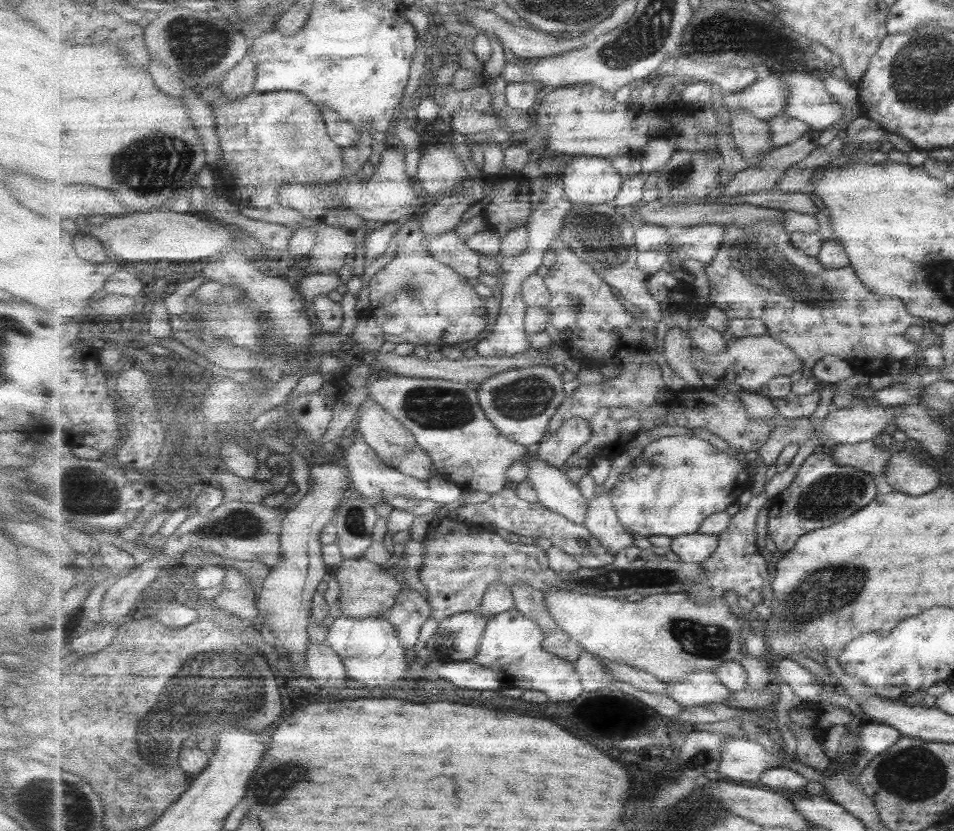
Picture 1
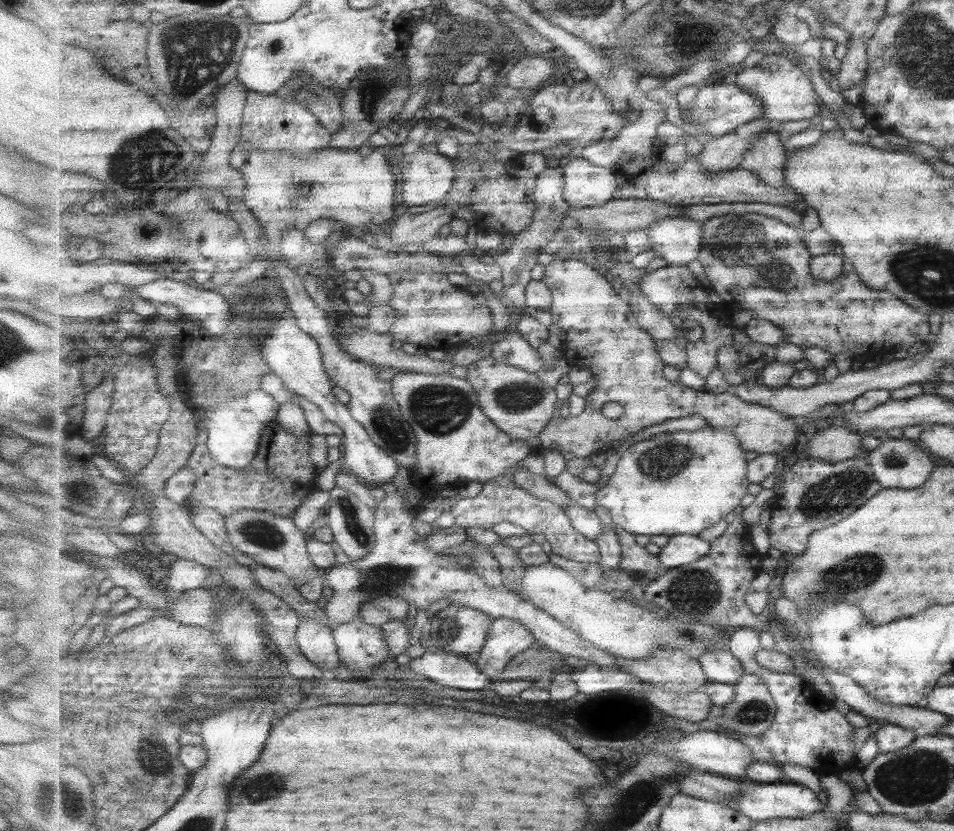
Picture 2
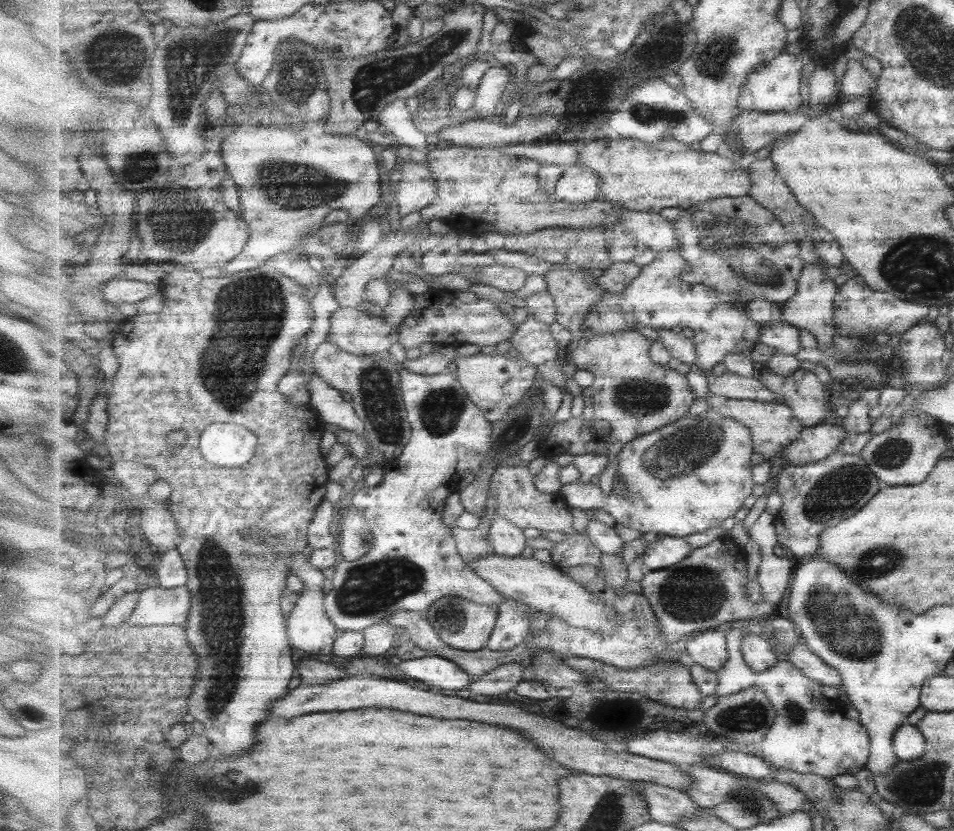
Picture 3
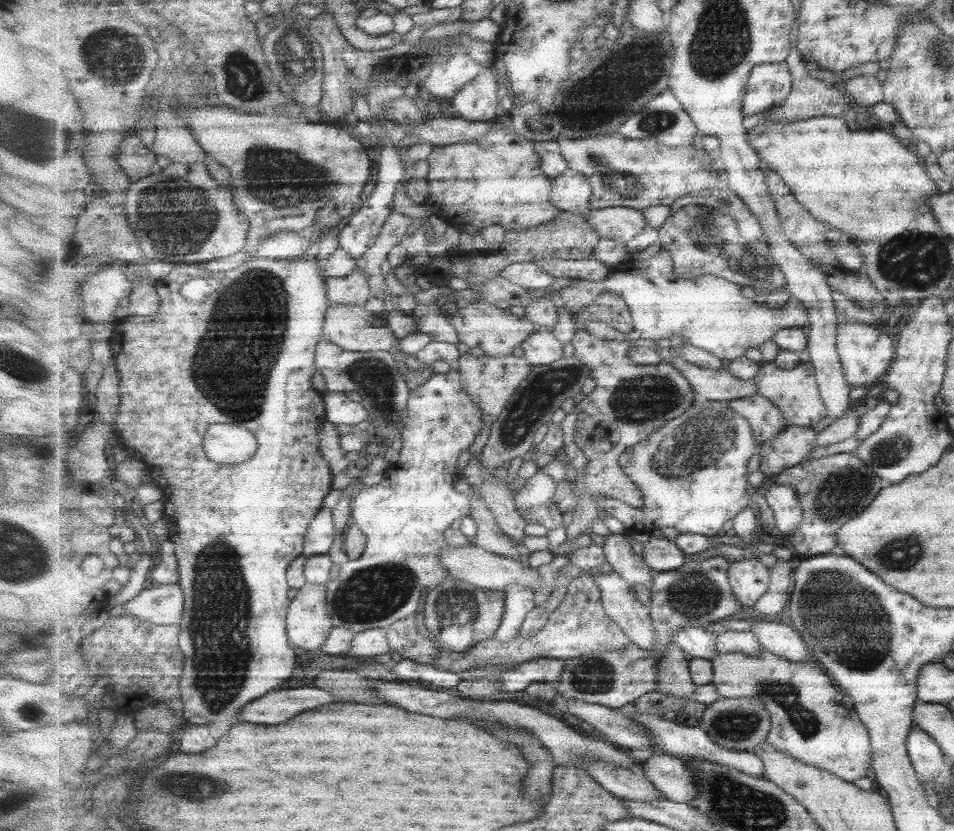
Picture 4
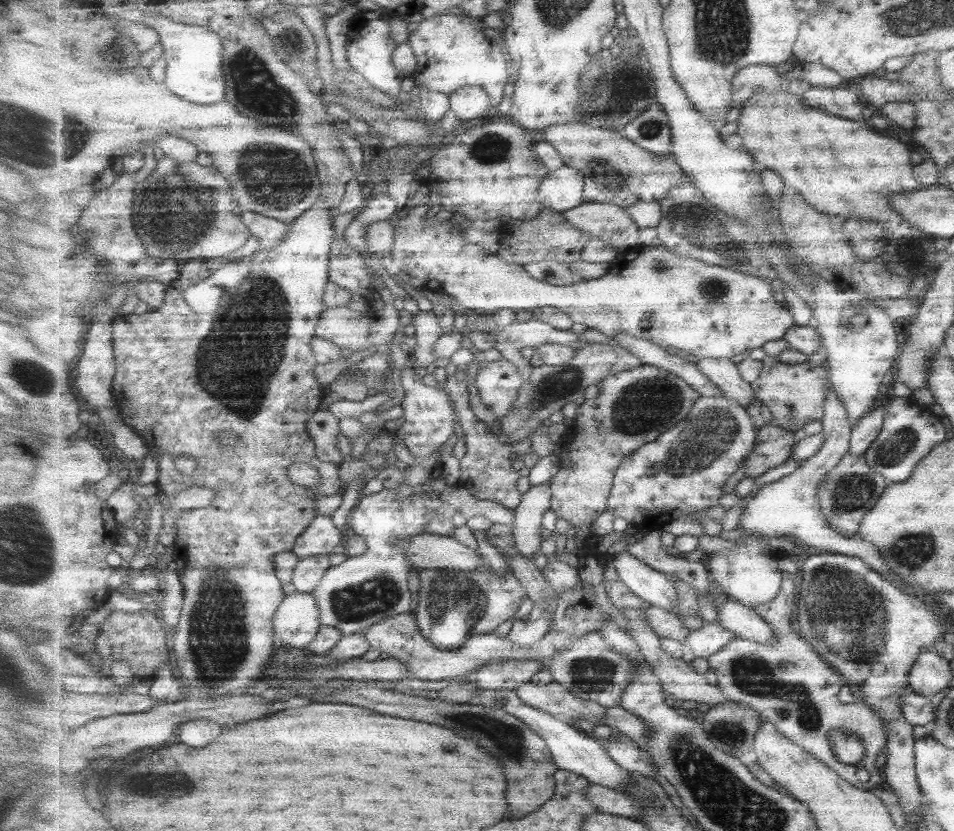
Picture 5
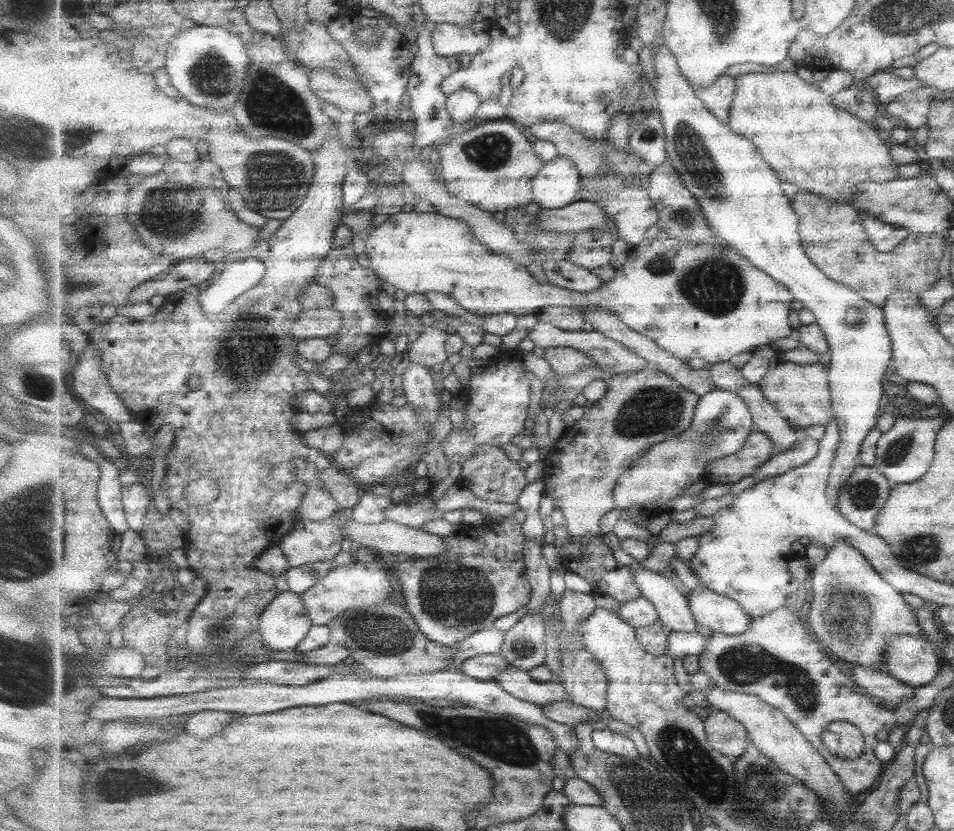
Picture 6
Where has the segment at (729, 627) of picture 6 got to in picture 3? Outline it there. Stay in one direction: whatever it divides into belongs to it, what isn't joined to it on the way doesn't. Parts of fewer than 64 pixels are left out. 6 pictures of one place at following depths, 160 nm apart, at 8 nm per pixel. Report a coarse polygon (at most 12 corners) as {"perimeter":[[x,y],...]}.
{"perimeter":[[803,642],[789,661],[817,682],[844,692],[840,672]]}

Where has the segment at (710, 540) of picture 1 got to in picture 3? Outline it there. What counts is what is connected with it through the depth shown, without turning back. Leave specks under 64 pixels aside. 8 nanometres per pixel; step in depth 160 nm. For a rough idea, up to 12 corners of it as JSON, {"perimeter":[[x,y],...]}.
{"perimeter":[[666,536],[643,554],[642,572],[685,560],[693,548],[685,537]]}

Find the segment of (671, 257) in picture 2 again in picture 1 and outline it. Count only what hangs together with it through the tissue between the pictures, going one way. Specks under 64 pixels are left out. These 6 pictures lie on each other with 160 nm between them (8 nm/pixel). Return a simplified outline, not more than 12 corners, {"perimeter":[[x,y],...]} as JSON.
{"perimeter":[[689,226],[669,245],[680,262],[707,266],[722,248],[726,226]]}

